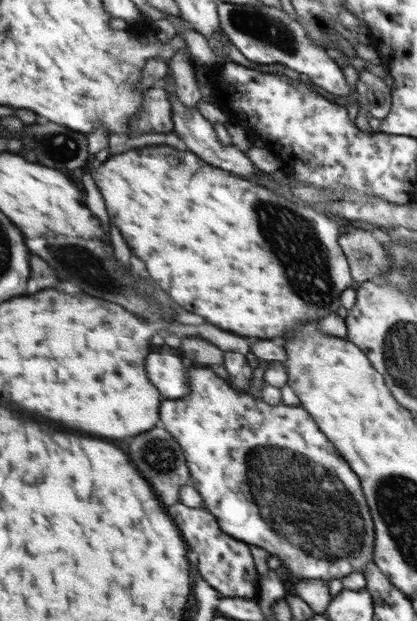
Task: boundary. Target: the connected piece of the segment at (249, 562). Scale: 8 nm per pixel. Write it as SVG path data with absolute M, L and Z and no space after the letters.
M181 502L179 506L171 506L171 514L175 514L175 522L179 522L179 530L187 534L187 542L191 542L191 550L197 552L199 572L209 584L223 596L255 598L259 584L257 584L257 570L253 564L254 555L253 552L249 552L250 546L245 546L245 542L235 540L223 531L218 519L215 519L214 514L205 508L185 506Z

